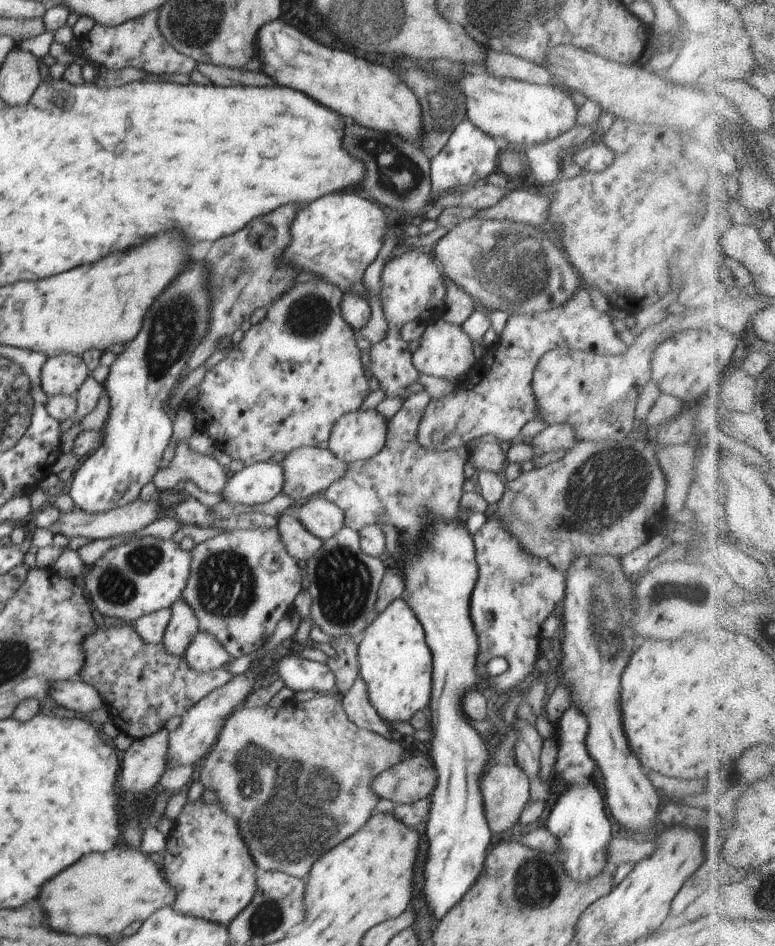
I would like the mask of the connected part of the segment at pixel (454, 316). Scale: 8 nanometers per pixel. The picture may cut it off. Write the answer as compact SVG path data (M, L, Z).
M444 277L444 286L446 286L446 313L442 316L442 320L454 326L461 326L472 312L477 308L475 301L470 294L460 288L458 284L453 284L452 280Z

